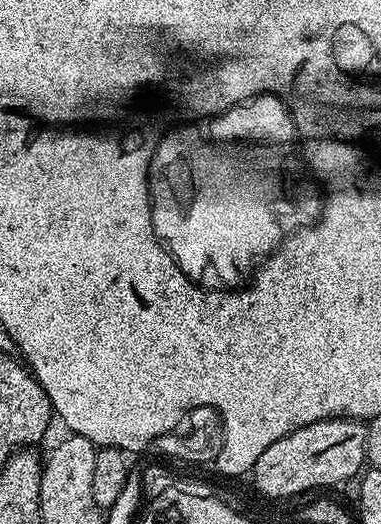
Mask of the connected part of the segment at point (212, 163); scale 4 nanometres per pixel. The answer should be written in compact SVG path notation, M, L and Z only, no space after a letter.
M271 93L256 95L252 99L243 99L220 115L185 123L188 123L185 127L169 135L161 134L152 153L148 166L152 224L160 242L193 280L204 285L236 289L253 278L254 268L263 263L289 235L319 219L322 199L315 186L292 183L284 187L284 162L298 136L292 115L278 96Z

